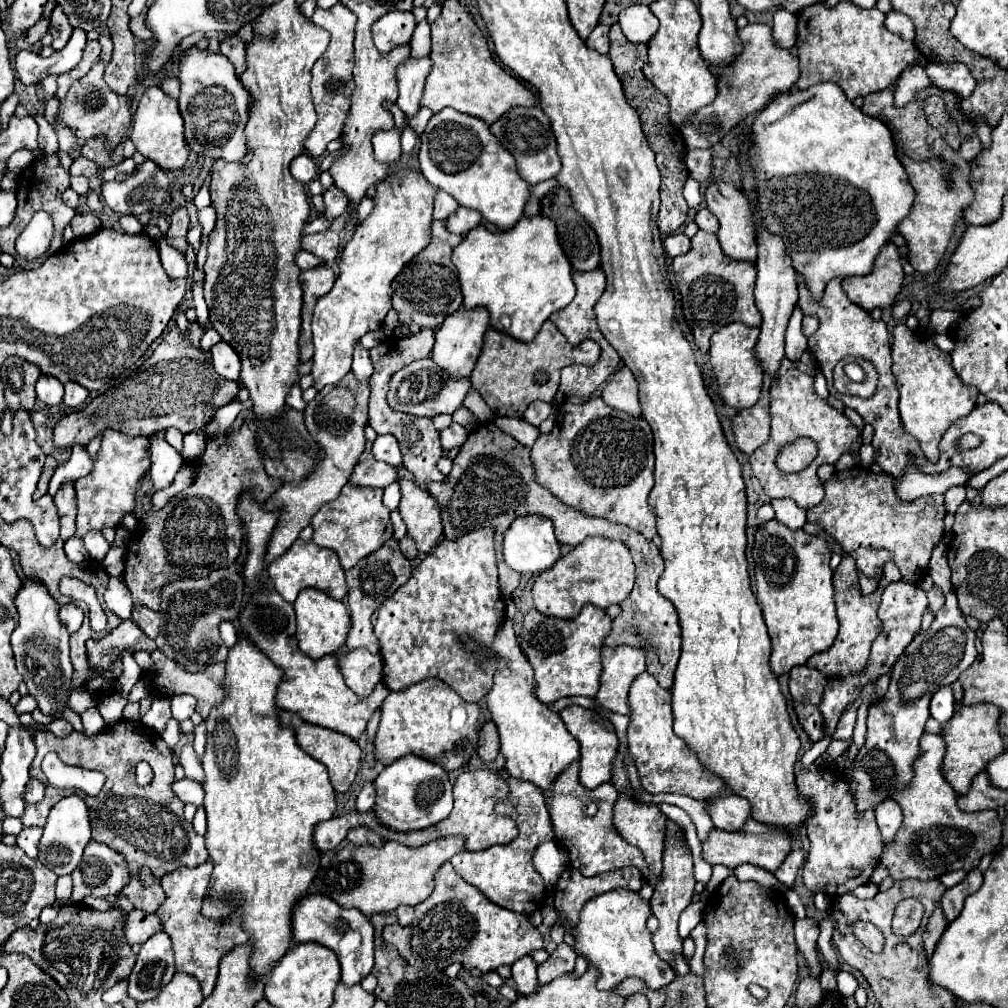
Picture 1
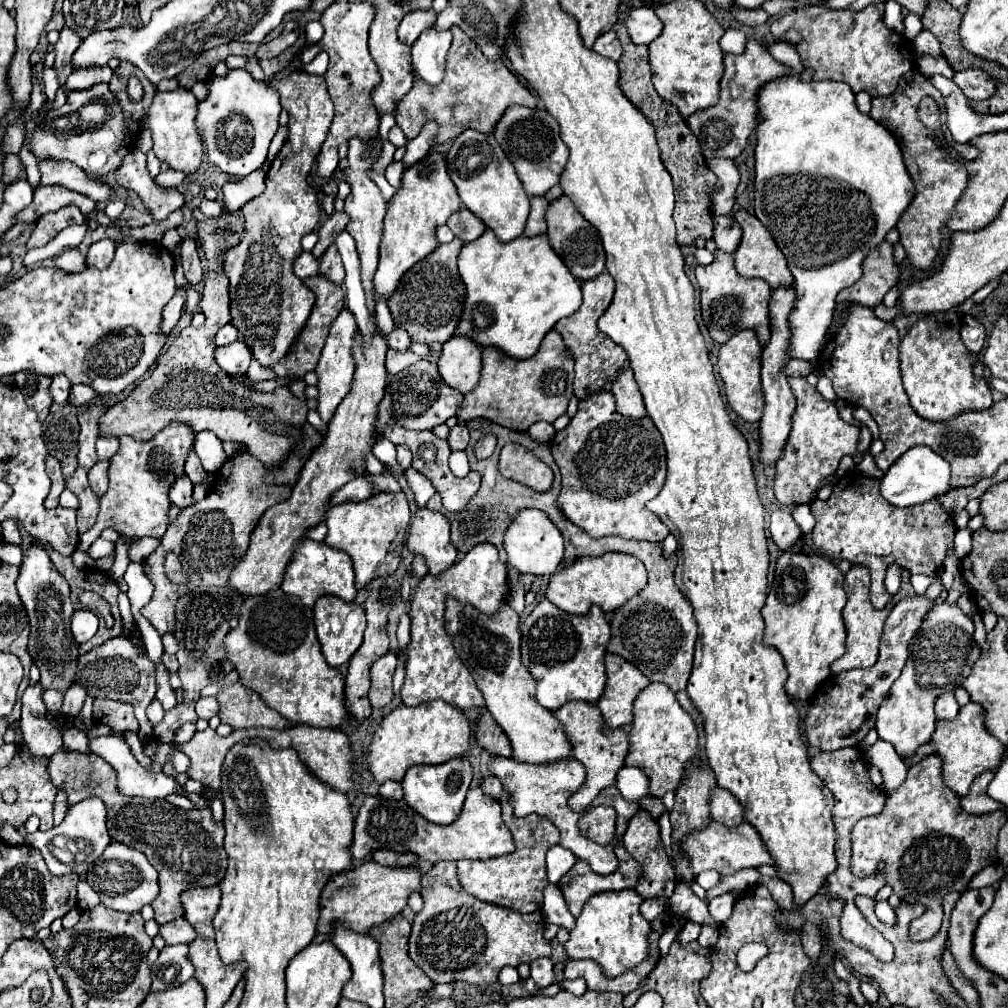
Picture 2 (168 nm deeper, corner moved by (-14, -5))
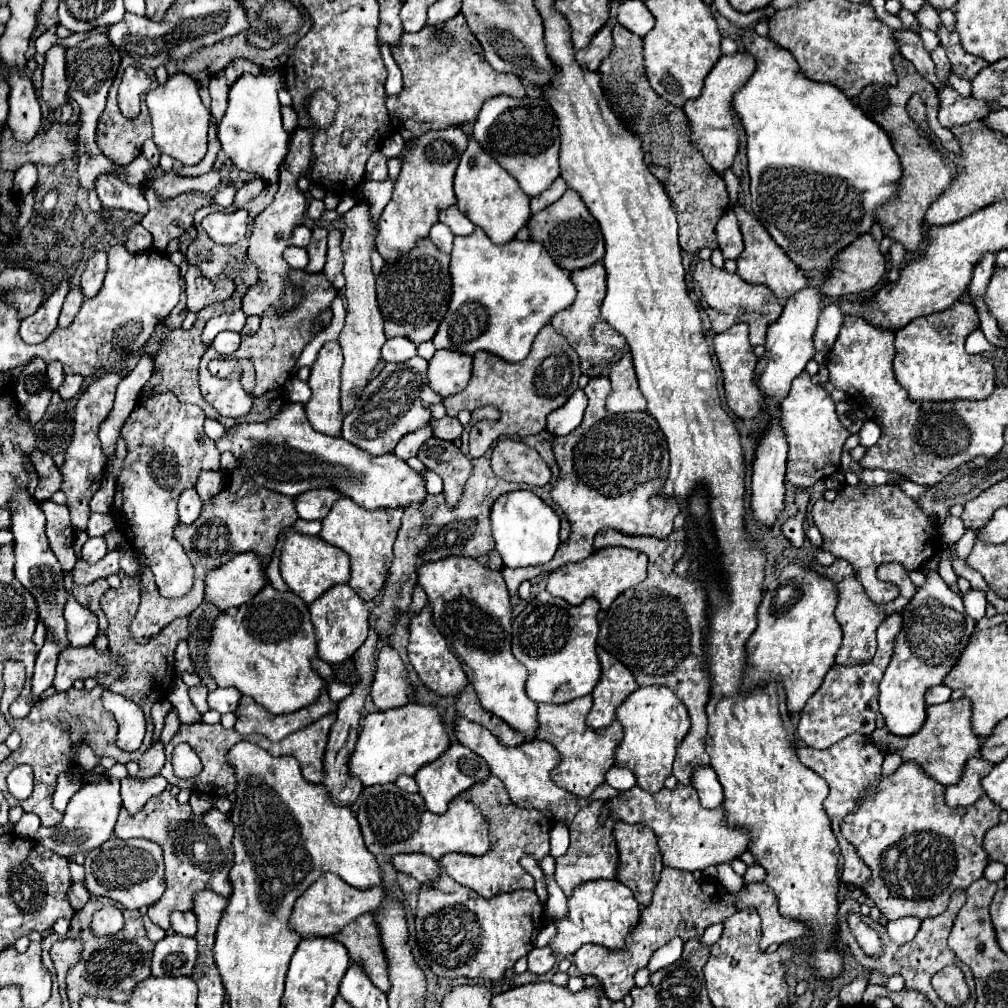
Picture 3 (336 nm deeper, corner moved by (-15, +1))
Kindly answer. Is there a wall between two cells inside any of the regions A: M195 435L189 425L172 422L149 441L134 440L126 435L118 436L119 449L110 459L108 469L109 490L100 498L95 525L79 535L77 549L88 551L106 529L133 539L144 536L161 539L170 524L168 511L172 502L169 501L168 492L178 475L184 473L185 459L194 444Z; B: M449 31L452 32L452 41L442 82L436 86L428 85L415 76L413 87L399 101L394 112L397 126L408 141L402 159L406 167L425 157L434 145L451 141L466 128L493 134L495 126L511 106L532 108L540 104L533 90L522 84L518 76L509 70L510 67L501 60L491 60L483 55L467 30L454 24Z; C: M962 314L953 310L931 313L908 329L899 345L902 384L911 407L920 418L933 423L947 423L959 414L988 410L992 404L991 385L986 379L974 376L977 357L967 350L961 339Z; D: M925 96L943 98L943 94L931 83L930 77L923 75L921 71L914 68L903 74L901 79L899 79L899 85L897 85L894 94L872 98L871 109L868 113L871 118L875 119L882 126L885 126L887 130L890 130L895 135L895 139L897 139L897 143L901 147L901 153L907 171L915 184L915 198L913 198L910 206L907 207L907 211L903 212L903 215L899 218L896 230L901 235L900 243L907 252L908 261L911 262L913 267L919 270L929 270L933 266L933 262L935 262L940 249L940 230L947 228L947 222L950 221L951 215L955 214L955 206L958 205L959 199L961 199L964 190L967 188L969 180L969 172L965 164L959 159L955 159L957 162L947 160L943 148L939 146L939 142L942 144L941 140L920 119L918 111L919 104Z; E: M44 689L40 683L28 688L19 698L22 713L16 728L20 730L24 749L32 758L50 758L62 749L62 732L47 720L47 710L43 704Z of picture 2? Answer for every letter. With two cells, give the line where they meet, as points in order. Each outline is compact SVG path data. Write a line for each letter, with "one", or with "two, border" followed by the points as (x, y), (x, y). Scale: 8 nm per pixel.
A: one
B: two, border (408, 141), (416, 136), (430, 119), (438, 124), (436, 136), (433, 140), (434, 144)
C: one
D: one
E: one

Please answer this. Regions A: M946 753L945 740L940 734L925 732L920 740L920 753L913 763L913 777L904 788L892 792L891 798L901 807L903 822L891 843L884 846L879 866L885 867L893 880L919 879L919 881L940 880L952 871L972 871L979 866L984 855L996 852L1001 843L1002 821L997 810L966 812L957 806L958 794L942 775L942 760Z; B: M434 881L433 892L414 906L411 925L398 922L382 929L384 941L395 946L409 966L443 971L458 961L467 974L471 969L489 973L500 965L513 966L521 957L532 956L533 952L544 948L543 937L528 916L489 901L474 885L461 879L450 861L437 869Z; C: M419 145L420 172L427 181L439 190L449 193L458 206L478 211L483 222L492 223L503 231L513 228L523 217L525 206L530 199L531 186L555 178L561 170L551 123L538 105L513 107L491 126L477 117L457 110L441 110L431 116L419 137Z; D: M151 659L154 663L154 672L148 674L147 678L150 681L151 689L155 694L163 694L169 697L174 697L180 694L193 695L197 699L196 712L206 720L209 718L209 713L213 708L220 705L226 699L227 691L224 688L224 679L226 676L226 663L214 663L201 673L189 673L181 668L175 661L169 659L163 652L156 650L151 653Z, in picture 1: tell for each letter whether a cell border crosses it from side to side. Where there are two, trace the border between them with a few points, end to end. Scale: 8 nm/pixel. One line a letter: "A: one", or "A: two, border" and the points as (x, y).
A: one
B: one
C: two, border (490, 126), (490, 132), (512, 157), (517, 173), (530, 186)
D: one

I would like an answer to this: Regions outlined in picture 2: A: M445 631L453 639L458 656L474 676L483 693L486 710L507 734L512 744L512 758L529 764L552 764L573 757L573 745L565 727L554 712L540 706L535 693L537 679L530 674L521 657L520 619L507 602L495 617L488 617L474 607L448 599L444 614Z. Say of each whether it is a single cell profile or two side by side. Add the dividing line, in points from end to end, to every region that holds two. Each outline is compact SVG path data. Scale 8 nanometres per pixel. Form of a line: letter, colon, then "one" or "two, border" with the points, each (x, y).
A: one

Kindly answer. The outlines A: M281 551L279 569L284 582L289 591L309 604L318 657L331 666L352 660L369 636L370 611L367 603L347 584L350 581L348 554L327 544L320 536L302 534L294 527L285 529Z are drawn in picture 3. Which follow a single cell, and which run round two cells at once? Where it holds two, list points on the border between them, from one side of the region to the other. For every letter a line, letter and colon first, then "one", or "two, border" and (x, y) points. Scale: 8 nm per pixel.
A: two, border (346, 584), (338, 583), (328, 588), (309, 605)

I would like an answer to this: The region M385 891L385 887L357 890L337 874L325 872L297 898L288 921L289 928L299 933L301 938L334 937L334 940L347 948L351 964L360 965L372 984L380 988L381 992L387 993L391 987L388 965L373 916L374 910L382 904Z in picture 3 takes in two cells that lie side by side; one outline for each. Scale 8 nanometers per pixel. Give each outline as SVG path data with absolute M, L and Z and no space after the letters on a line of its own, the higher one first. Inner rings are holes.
M325 872L303 892L302 896L297 898L288 921L289 928L299 933L301 938L334 937L340 929L356 920L357 916L377 910L382 904L385 891L385 887L357 890L337 874Z
M373 913L357 916L356 920L334 934L334 940L347 948L351 964L360 965L374 986L381 992L388 992L391 987L388 965Z

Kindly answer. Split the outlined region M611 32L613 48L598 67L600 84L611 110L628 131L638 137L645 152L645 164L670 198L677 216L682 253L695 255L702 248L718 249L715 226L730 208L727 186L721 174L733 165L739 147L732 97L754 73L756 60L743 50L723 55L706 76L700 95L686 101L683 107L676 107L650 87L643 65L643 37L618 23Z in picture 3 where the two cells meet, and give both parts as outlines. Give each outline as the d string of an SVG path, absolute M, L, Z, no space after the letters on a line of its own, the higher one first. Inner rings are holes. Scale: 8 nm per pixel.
M620 24L611 29L613 48L610 55L602 60L598 72L600 84L611 104L611 110L623 121L630 133L640 140L644 161L653 176L664 186L677 216L679 245L682 253L695 255L702 248L719 248L715 226L729 205L727 186L712 169L700 151L690 141L690 127L683 107L676 107L650 87L643 65L643 37L637 36Z
M739 50L735 54L723 55L716 61L712 70L704 80L700 95L695 99L686 101L683 111L690 127L690 141L695 150L700 151L706 163L718 175L728 171L737 156L739 135L734 126L732 97L756 69L756 60L748 52Z

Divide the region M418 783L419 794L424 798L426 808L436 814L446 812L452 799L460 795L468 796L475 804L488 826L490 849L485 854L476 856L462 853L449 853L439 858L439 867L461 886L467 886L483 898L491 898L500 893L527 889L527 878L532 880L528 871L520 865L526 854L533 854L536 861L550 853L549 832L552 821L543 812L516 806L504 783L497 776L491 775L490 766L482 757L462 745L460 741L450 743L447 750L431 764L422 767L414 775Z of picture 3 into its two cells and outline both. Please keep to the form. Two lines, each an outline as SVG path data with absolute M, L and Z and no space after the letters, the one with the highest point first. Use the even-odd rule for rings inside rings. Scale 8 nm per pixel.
M458 741L450 743L439 758L422 767L419 772L416 772L414 778L418 783L419 794L424 798L426 808L436 814L442 814L446 812L452 799L460 795L466 796L471 786L485 782L490 776L491 769L486 761Z
M491 775L483 783L471 786L466 796L475 804L488 826L490 849L485 854L476 856L462 853L449 853L439 858L439 867L461 886L467 886L480 894L483 898L491 898L500 893L527 889L527 878L532 880L528 871L520 865L520 860L526 854L533 854L536 861L542 860L545 854L550 853L549 832L552 821L543 812L516 806L504 783L497 776Z

